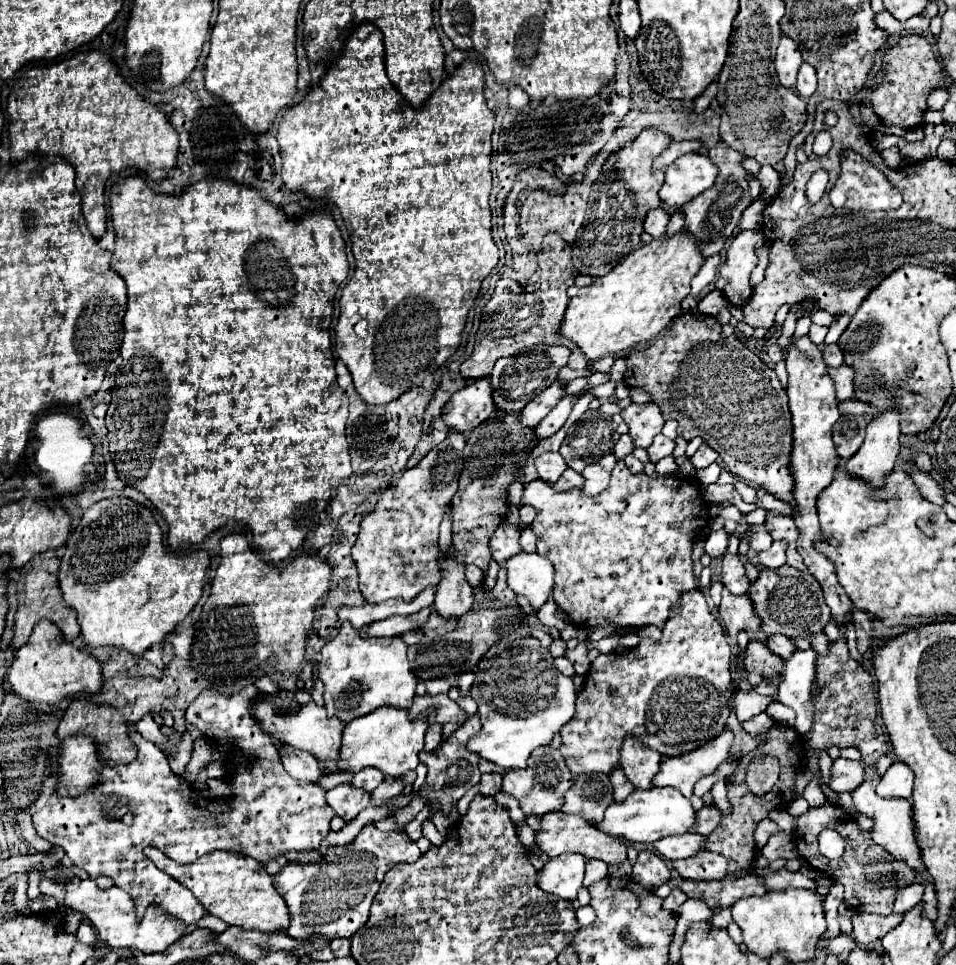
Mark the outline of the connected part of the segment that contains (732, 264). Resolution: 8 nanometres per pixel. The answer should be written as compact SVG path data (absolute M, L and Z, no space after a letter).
M761 229L741 230L733 236L733 240L727 246L725 262L719 270L719 274L721 274L721 278L727 280L723 294L733 306L743 306L753 292L753 288L749 284L749 276L759 260L755 254L755 244L764 239Z

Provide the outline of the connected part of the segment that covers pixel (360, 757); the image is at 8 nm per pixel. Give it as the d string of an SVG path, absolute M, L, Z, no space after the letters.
M377 708L375 712L355 718L345 726L343 732L343 746L341 746L341 758L331 764L323 764L323 770L337 772L337 770L351 770L359 772L365 766L375 766L383 774L389 776L401 776L409 770L415 770L419 764L419 752L423 750L423 738L429 728L427 712L419 714L415 720L409 720L409 710L405 708Z

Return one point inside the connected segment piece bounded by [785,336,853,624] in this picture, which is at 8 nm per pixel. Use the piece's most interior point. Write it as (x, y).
(812, 401)

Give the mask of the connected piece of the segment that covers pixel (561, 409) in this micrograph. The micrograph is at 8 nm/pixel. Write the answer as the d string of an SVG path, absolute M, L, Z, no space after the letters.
M569 394L569 396L563 396L561 402L545 416L545 418L541 420L541 424L535 428L537 438L543 440L543 438L555 434L555 432L565 424L565 420L567 420L571 408L575 406L575 402L577 402L581 396L583 396L583 394Z

